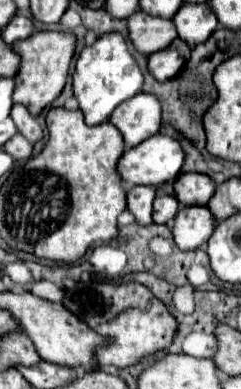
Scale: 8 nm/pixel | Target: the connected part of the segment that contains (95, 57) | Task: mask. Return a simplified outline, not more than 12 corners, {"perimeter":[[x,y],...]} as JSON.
{"perimeter":[[118,32],[76,60],[74,96],[88,126],[142,90],[144,76]]}

